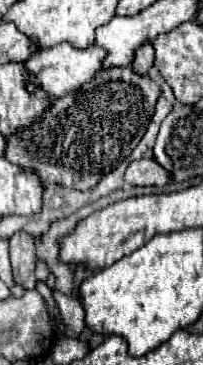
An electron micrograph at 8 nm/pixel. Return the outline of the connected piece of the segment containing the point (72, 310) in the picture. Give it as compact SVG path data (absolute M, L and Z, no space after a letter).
M52 290L52 296L54 296L54 300L56 300L58 308L60 308L60 316L62 316L62 324L66 328L66 334L70 338L76 338L86 326L82 302L78 298L66 296L66 294L58 292L58 290Z

